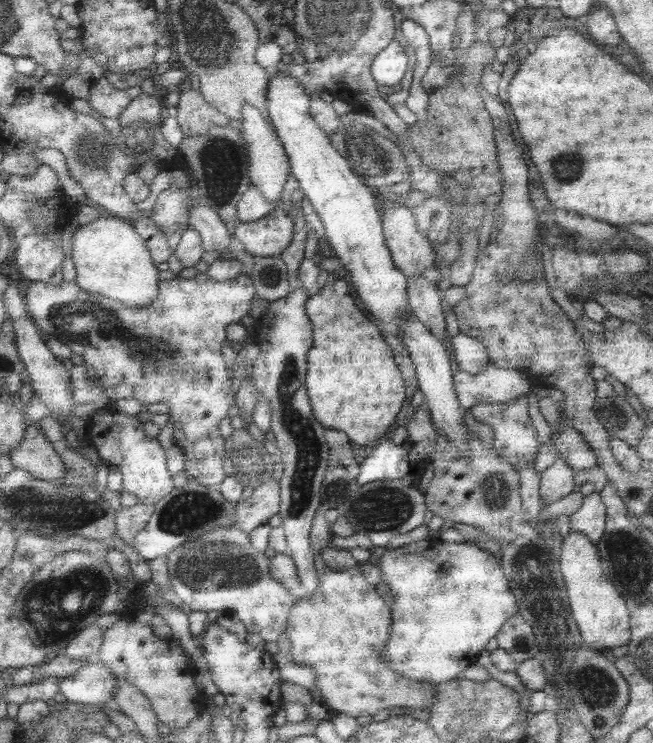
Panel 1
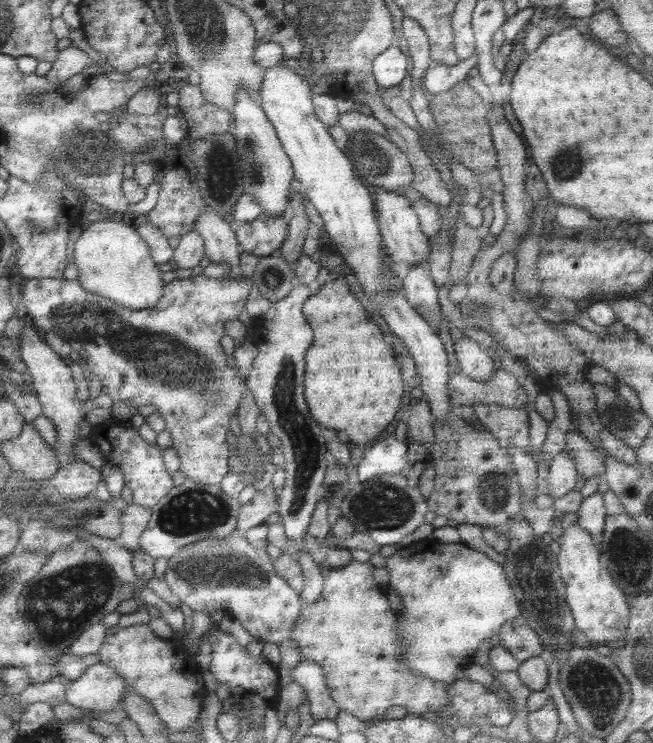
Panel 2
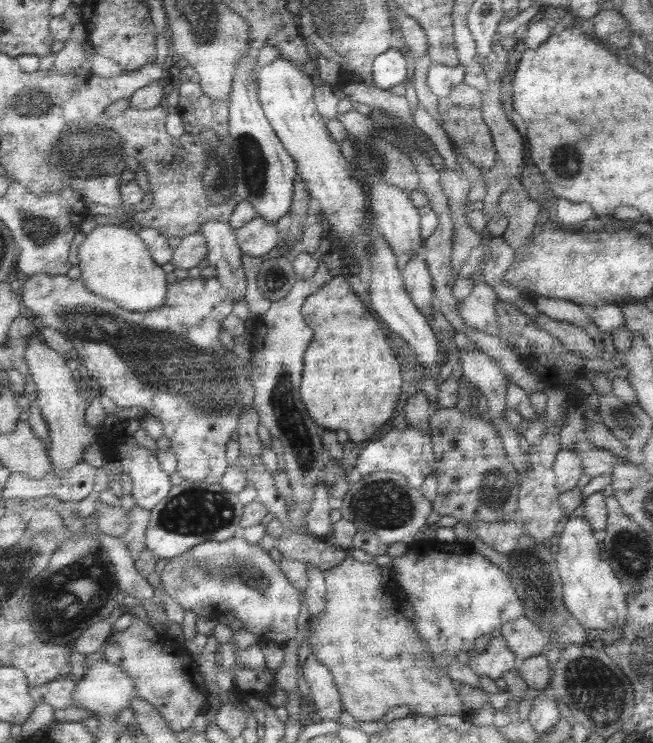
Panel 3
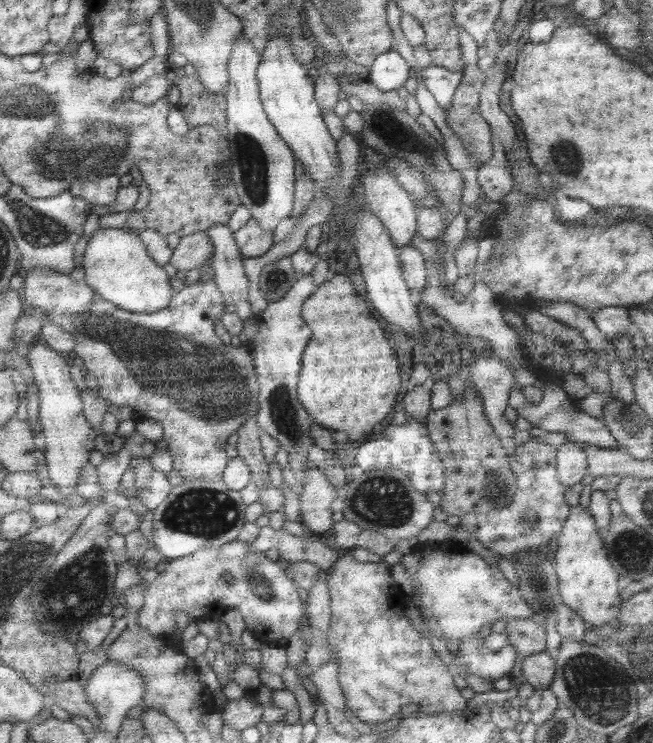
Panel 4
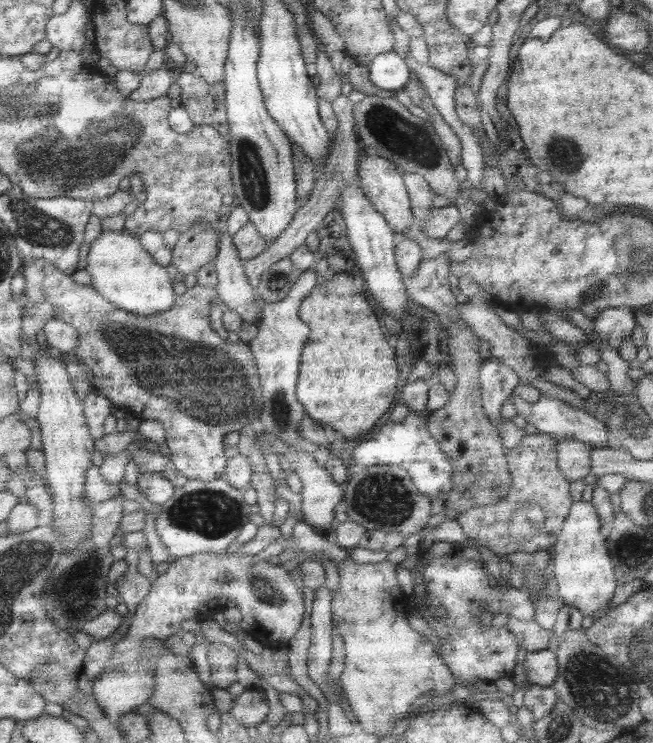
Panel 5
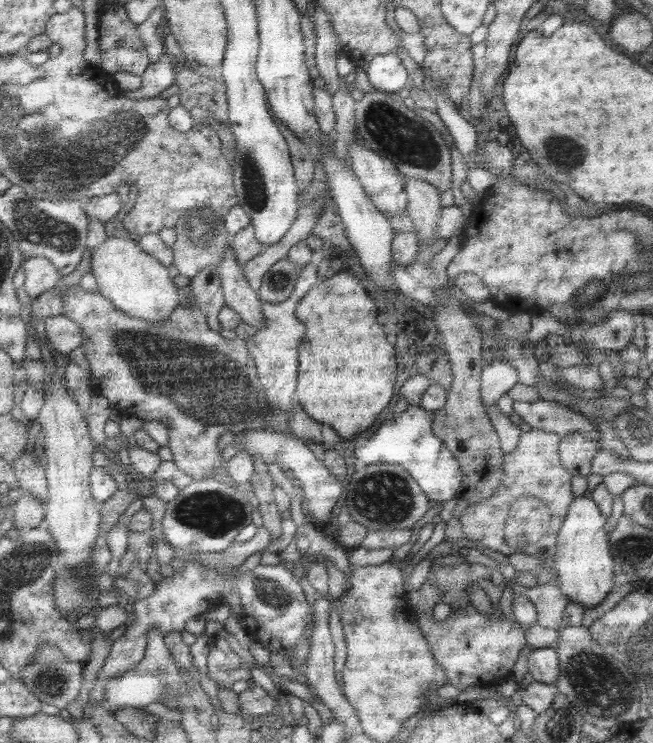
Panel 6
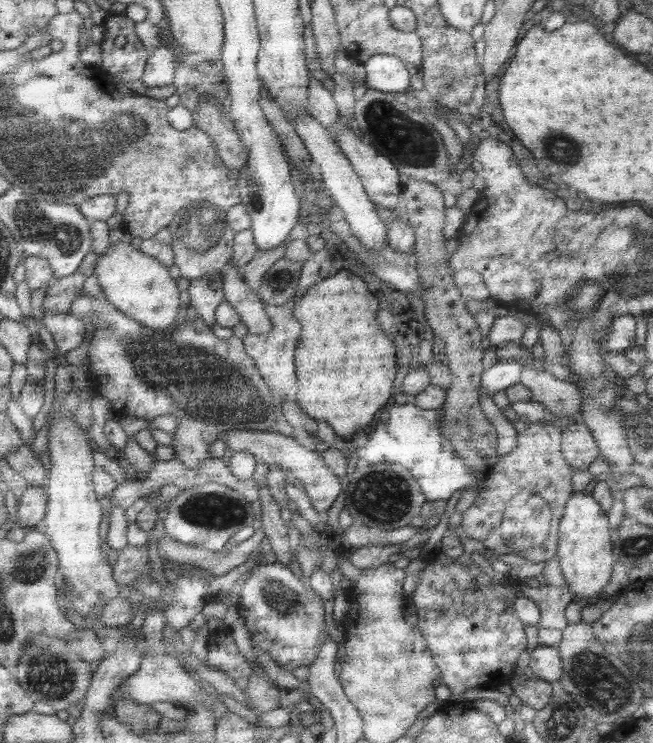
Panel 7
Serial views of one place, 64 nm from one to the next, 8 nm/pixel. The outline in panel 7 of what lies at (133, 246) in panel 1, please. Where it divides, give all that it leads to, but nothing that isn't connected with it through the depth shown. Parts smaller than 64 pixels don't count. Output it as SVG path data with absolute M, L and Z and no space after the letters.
M113 244L105 256L97 258L93 276L97 278L105 302L109 302L115 312L121 312L125 318L133 320L139 326L163 332L183 320L179 290L175 286L175 280L169 276L169 270L157 260L135 252L131 244Z

